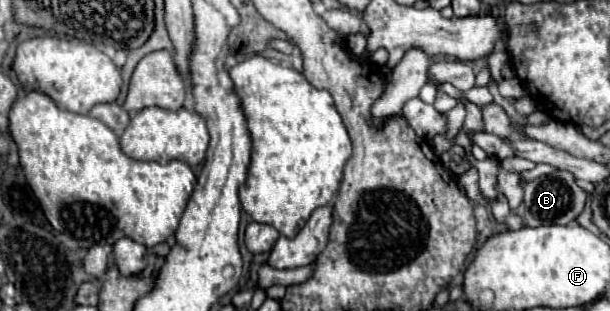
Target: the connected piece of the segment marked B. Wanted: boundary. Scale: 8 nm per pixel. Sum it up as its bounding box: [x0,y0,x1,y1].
[524,170,586,226]

